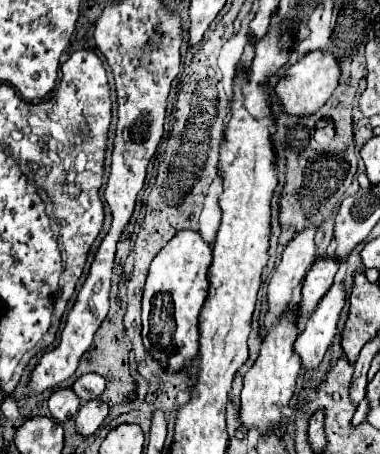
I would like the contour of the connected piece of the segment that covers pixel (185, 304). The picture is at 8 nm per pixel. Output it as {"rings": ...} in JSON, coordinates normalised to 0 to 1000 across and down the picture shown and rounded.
{"rings":[[[511,507],[468,511],[400,573],[374,652],[374,749],[384,775],[442,819],[474,819],[521,784],[526,678],[547,652],[558,546]]]}

